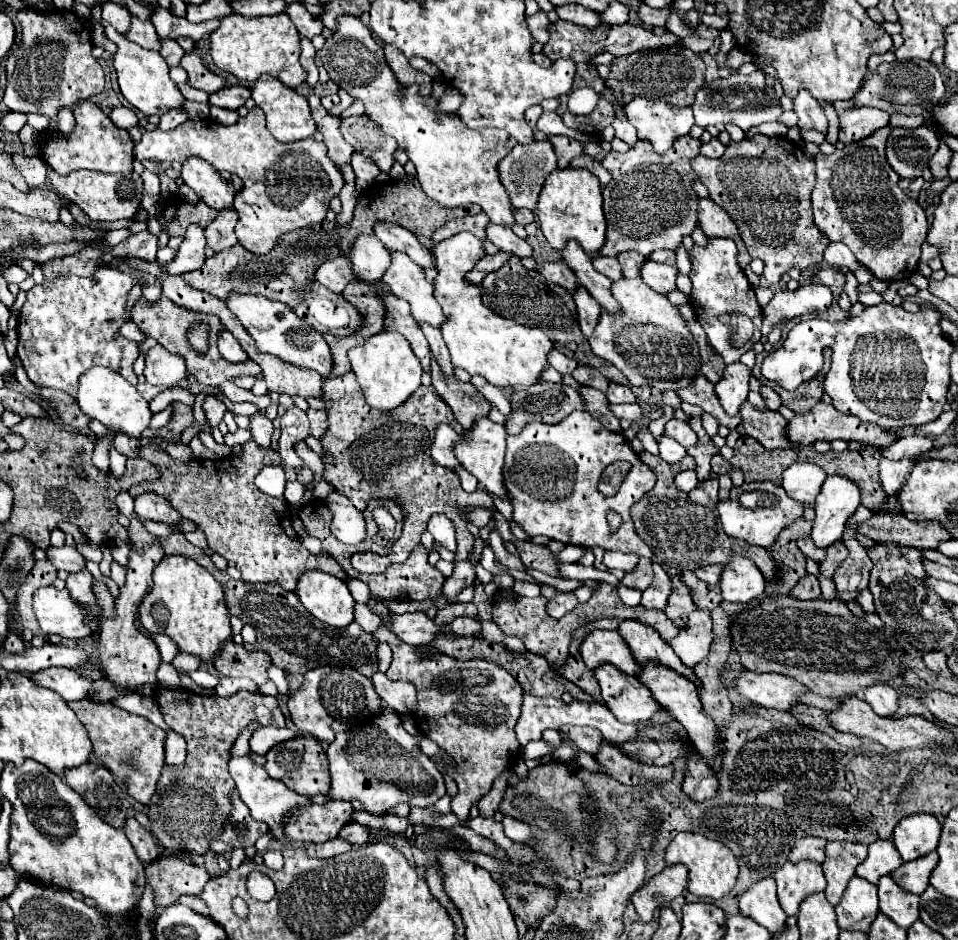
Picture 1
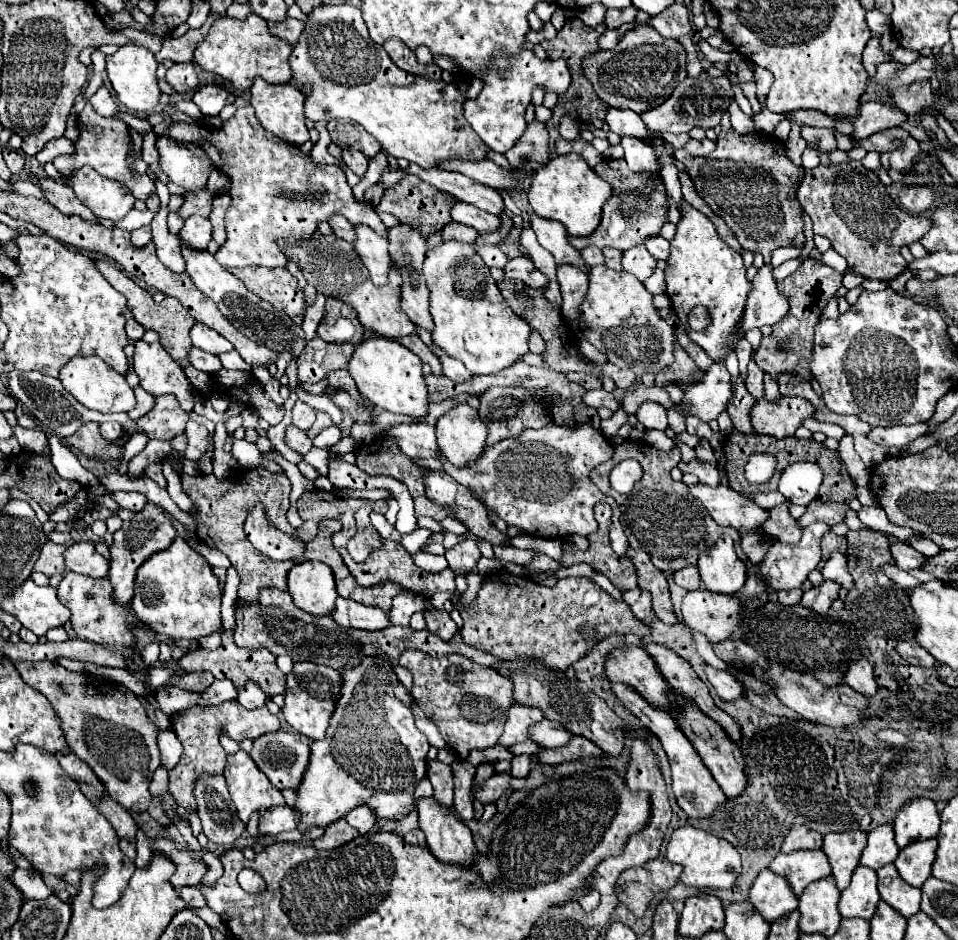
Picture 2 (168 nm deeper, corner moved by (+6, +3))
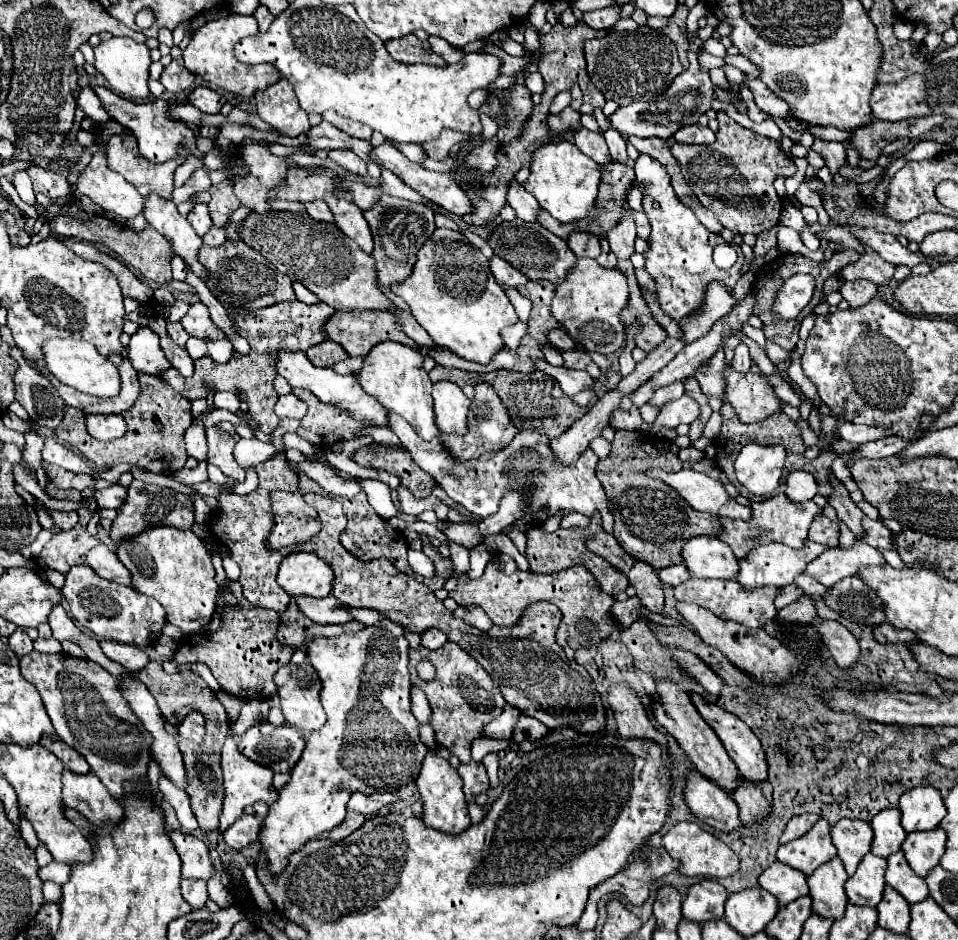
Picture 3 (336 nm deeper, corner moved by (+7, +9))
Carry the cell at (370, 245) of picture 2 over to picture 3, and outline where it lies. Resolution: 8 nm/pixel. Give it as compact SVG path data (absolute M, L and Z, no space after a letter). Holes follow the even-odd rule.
M326 195L324 201L328 203L328 207L332 209L334 213L334 219L336 219L336 227L350 235L364 253L372 253L374 249L374 241L372 241L372 233L370 233L370 227L368 223L364 221L364 215L362 215L362 209L356 207L354 203L346 201L346 199L338 199L336 195Z

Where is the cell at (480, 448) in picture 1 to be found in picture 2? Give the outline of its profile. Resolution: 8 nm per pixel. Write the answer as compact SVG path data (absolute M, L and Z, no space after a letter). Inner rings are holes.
M457 403L443 413L435 423L435 433L441 453L457 467L473 463L485 449L487 427L469 403Z

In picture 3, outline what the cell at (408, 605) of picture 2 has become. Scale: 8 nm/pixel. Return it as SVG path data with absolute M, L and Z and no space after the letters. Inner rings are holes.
M354 609L354 619L358 621L364 621L366 625L378 625L380 621L386 621L388 617L376 609Z

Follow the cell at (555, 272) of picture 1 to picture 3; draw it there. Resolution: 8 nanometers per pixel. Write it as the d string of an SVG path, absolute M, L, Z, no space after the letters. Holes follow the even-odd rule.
M492 257L490 261L490 271L494 273L496 281L500 285L512 285L512 287L518 287L518 285L526 285L530 279L524 277L524 273L520 273L516 267L508 265L508 261L500 259L500 257Z

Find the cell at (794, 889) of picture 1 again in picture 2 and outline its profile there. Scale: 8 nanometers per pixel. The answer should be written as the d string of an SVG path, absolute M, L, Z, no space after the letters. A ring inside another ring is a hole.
M823 849L779 853L769 865L769 869L779 875L785 875L797 895L801 895L809 883L831 875L831 865Z

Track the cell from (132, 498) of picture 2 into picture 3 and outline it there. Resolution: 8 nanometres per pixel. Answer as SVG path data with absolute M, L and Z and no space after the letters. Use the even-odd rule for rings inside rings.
M110 485L106 489L94 491L94 499L102 509L120 509L120 505L124 505L126 491L128 489L124 485Z

